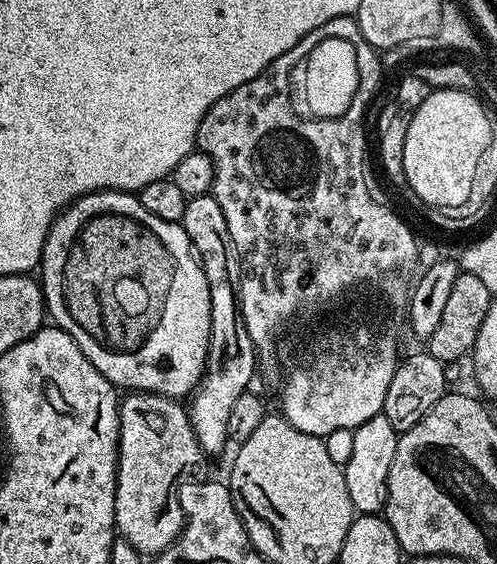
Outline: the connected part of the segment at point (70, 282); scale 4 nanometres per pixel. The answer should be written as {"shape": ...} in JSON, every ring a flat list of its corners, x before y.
{"shape":[[91,192,72,201,63,212,53,220,38,265,38,279,44,289,44,302,47,315,55,327,62,329,86,354,86,358,117,389,133,392,153,392,168,396,172,400,191,397,204,373,204,363,208,357,210,342,210,286,206,282,204,268,186,234,183,223,166,222,154,218,146,206,142,206,139,195,130,192]]}

